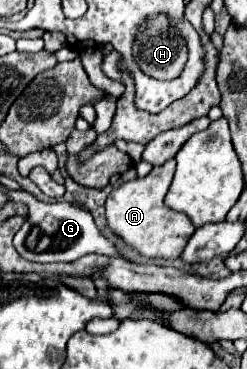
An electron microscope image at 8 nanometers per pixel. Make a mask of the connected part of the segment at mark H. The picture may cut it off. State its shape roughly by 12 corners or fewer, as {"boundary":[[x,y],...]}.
{"boundary":[[155,16],[133,44],[147,76],[171,80],[187,44],[167,16]]}

